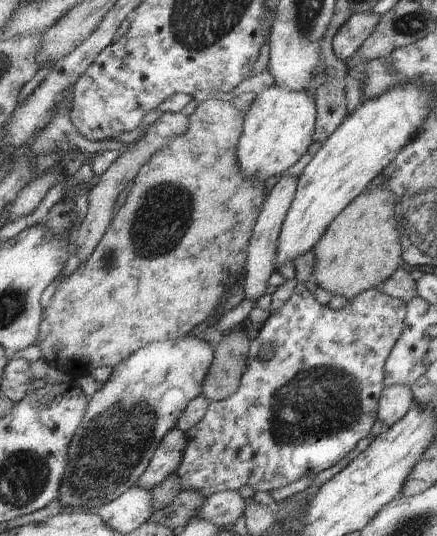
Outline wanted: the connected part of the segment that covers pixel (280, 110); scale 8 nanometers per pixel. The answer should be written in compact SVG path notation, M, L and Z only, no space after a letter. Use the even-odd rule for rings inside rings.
M277 84L256 95L246 113L237 156L241 170L247 177L265 181L271 176L282 176L293 164L307 154L314 140L317 103L313 91L293 91Z

